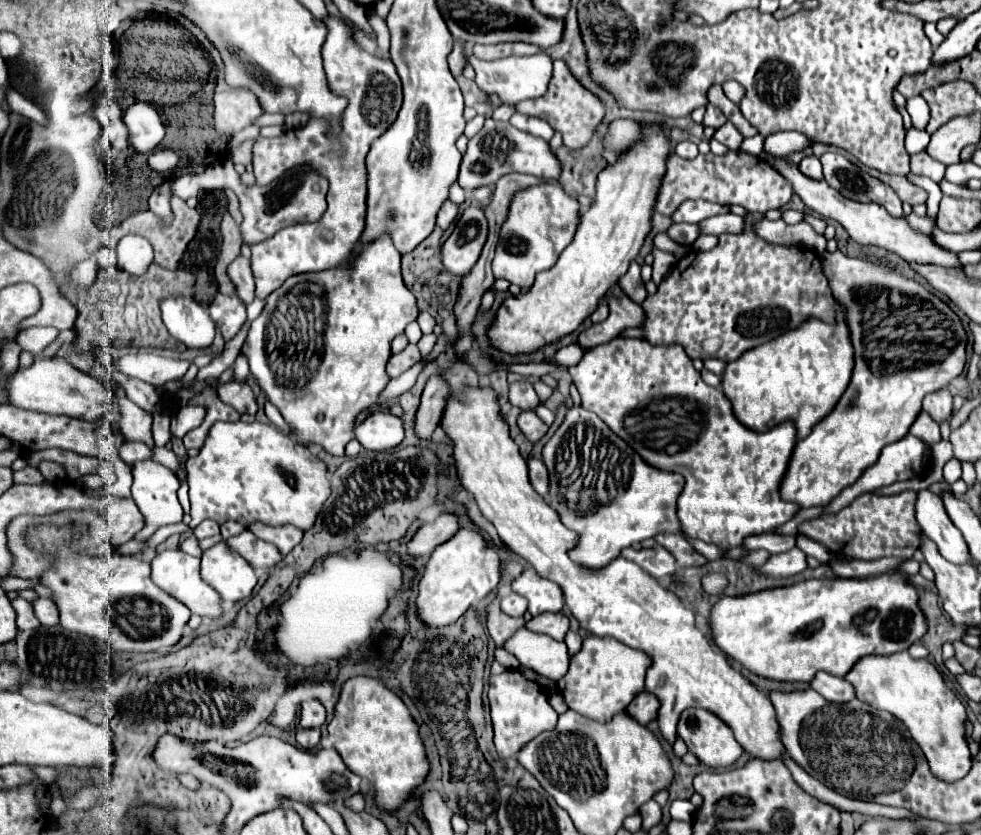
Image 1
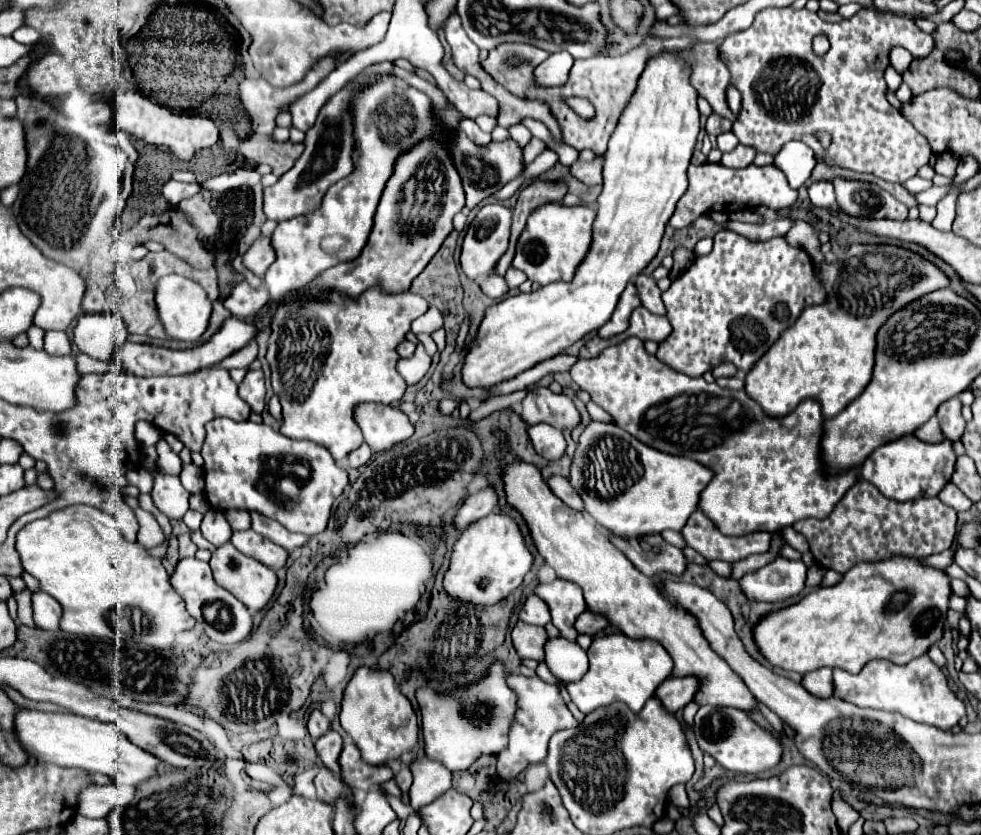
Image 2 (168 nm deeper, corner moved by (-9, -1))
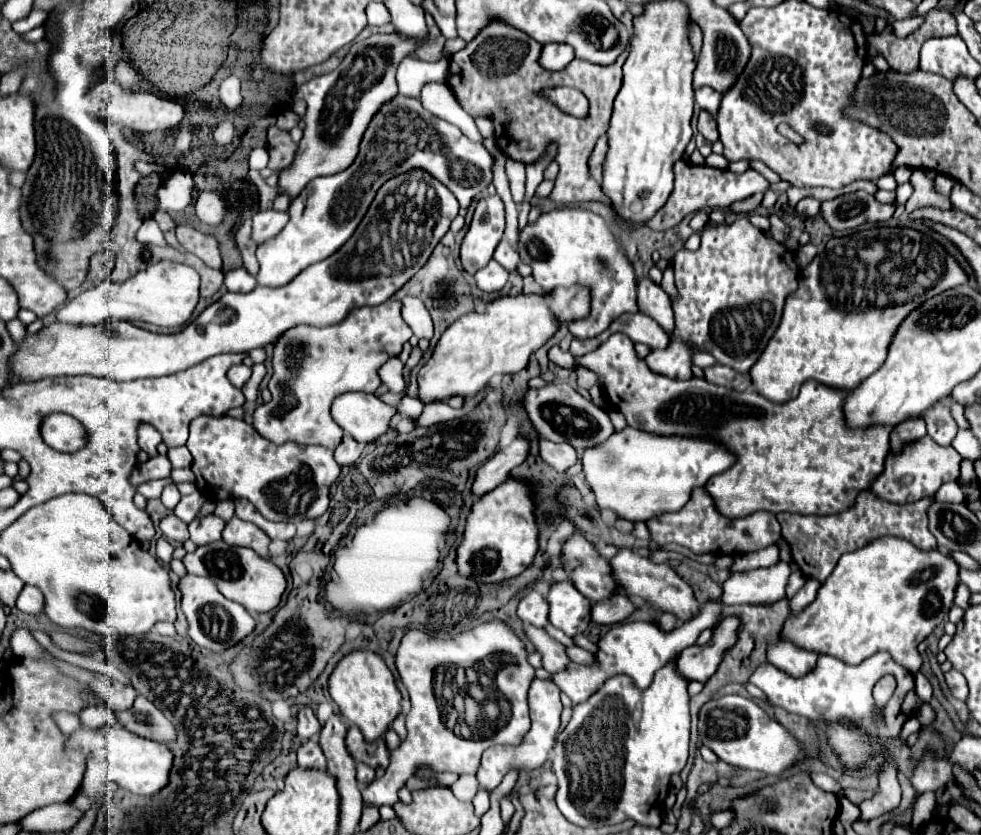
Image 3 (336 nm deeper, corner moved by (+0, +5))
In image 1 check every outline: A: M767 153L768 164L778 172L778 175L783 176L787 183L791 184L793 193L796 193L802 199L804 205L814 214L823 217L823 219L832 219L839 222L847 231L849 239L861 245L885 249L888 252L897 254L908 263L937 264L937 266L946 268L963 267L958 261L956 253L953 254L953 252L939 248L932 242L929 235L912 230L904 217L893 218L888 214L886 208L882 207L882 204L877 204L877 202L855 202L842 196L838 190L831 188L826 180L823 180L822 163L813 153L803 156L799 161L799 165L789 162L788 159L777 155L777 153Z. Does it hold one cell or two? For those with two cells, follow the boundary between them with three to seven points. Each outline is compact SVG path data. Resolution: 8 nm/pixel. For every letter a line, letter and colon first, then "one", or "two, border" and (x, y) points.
A: two, border (799, 165), (798, 167), (806, 175), (822, 179)

